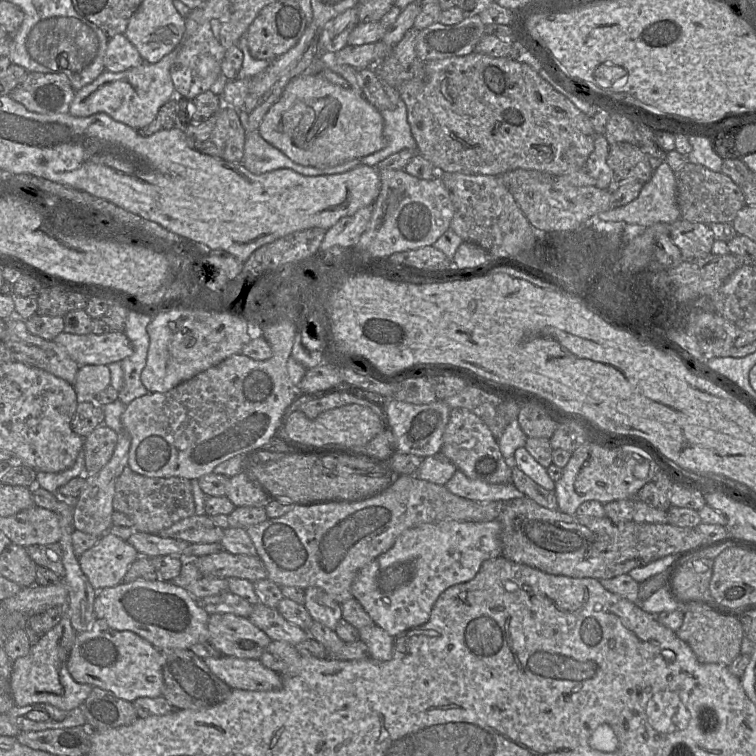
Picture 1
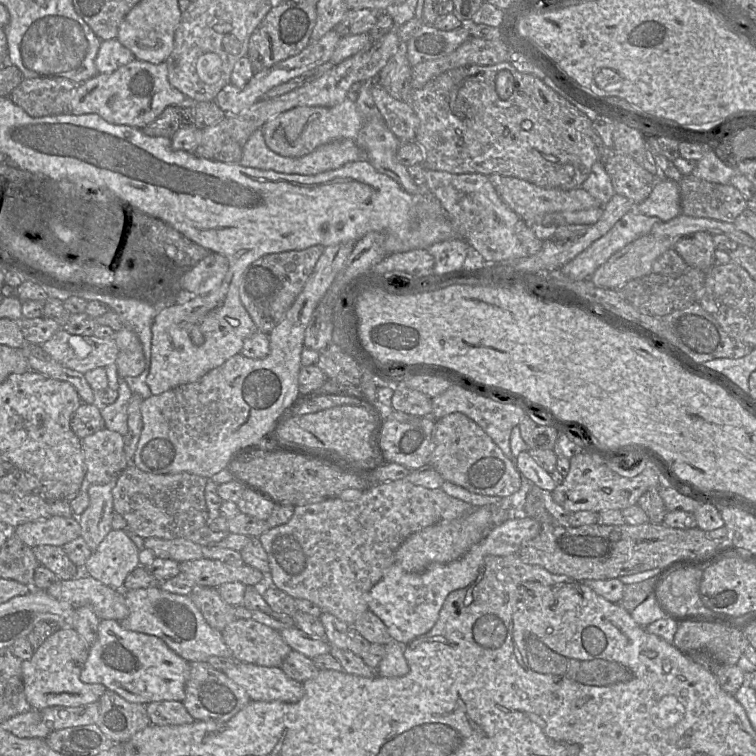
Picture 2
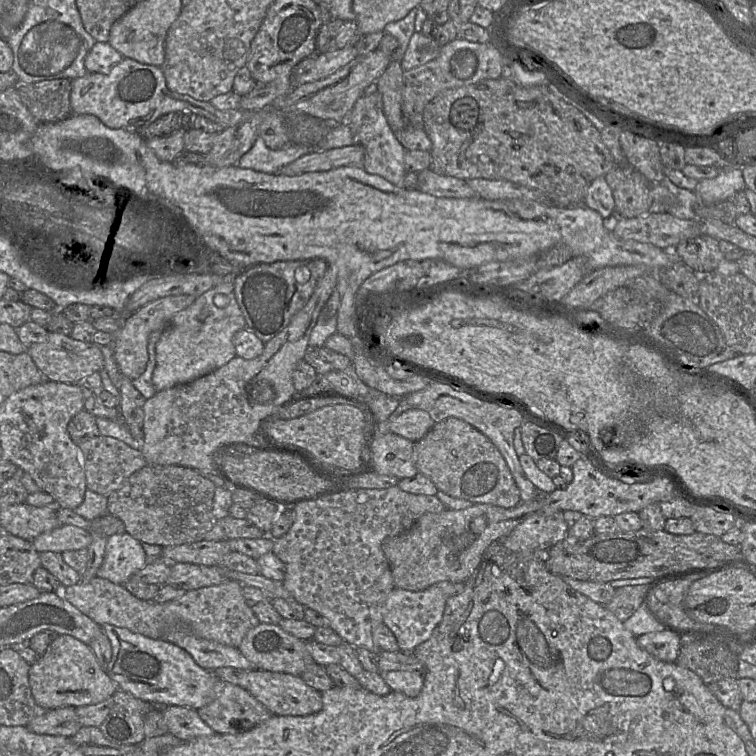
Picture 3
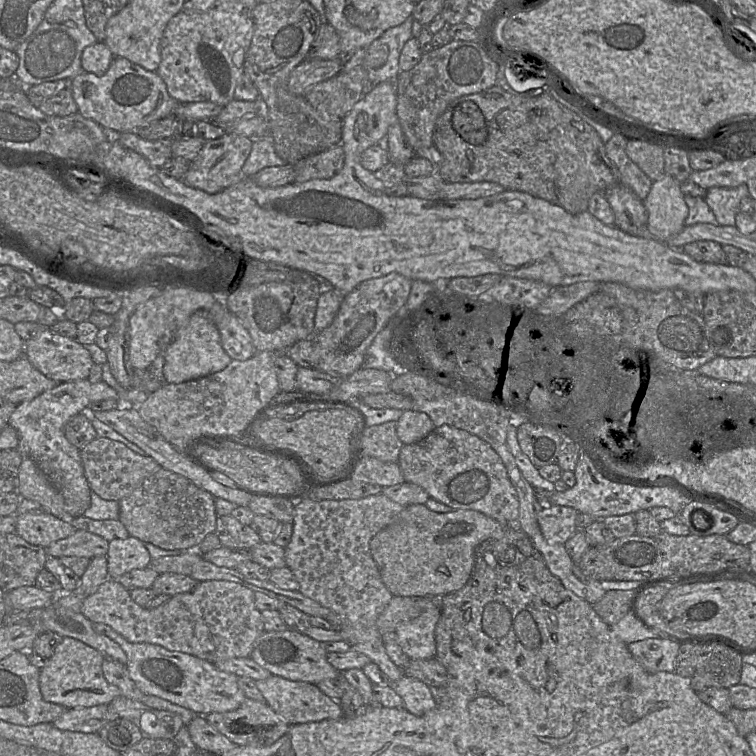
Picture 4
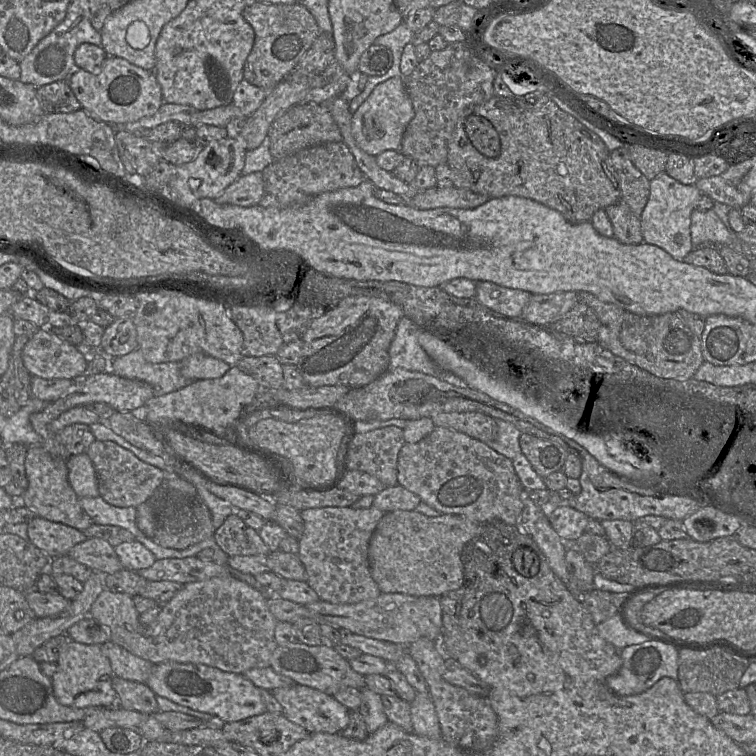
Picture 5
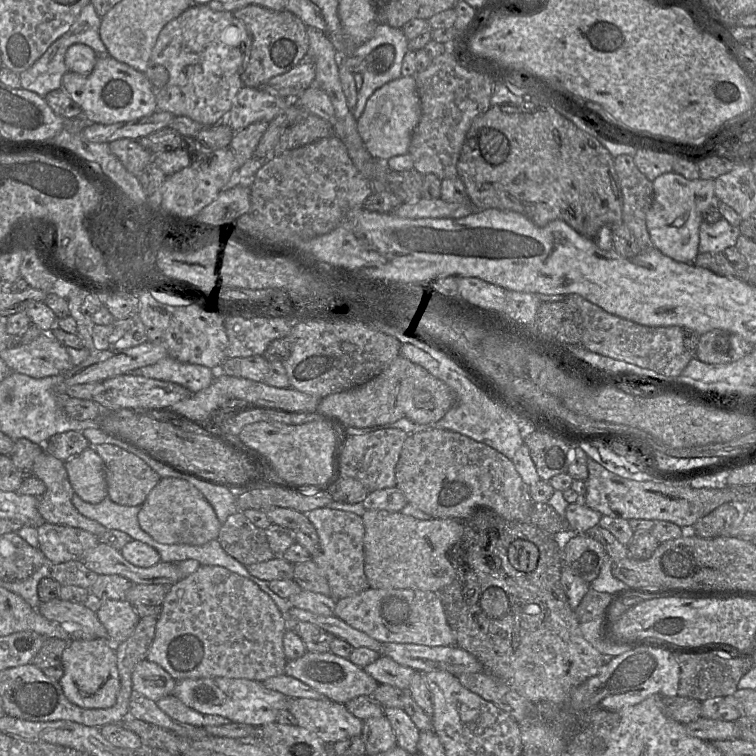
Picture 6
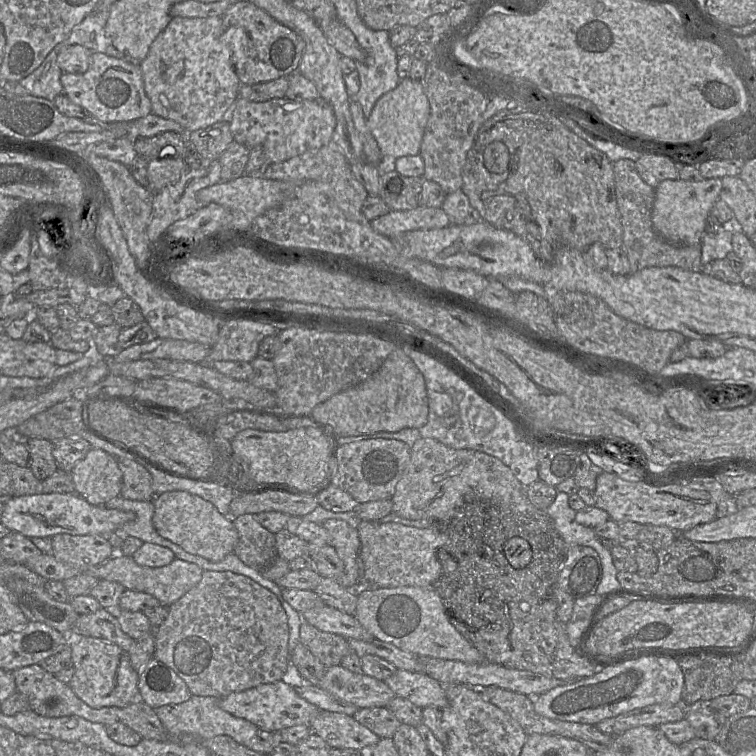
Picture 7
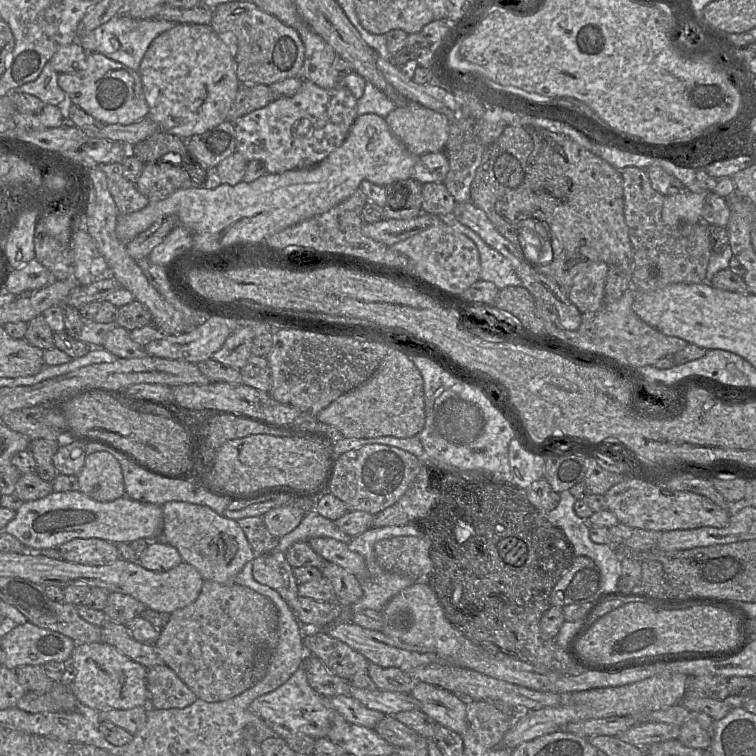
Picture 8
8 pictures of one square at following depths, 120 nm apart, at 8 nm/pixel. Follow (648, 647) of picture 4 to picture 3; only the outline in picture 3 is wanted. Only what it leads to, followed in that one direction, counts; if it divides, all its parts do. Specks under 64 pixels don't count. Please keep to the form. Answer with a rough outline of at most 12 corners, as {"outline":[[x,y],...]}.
{"outline":[[665,628],[636,642],[656,659],[676,662],[681,637]]}

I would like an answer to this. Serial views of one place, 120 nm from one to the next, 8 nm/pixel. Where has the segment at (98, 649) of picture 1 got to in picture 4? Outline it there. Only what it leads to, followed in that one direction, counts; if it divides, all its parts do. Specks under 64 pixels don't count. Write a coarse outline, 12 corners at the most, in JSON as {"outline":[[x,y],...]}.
{"outline":[[109,625],[136,686],[206,716],[247,698],[238,676]]}

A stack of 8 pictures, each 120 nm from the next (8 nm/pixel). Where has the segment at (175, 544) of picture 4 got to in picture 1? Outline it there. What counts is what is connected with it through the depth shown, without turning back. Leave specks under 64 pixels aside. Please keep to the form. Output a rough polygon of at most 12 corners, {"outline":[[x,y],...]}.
{"outline":[[124,468],[113,508],[158,534],[195,515],[191,481]]}

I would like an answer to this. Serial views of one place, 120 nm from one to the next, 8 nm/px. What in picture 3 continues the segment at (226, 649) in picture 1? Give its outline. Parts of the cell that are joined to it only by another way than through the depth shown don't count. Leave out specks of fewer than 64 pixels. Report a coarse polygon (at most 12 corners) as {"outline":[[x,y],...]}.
{"outline":[[274,624],[249,630],[238,650],[259,670],[301,676],[306,641]]}

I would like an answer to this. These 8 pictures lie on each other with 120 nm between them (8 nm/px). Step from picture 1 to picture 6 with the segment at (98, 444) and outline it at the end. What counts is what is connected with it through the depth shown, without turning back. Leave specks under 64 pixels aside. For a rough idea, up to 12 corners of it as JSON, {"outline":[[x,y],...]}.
{"outline":[[113,444],[94,450],[108,497],[141,506],[160,476]]}

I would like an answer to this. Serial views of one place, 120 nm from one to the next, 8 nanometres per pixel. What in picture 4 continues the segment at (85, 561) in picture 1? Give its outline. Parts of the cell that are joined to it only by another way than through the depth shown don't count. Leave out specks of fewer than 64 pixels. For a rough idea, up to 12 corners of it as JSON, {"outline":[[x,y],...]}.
{"outline":[[133,536],[110,541],[109,579],[118,579],[152,561]]}

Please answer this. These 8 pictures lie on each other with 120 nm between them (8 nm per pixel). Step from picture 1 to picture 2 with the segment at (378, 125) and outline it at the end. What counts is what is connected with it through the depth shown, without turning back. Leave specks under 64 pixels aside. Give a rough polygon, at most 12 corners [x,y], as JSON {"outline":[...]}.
{"outline":[[346,98],[301,106],[261,129],[270,150],[297,158],[355,141],[362,117]]}

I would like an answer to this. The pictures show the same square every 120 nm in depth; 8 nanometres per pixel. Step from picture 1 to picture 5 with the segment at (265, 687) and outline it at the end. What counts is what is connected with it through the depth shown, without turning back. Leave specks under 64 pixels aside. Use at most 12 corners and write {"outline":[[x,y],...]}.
{"outline":[[295,683],[270,692],[310,733],[341,733],[349,709]]}

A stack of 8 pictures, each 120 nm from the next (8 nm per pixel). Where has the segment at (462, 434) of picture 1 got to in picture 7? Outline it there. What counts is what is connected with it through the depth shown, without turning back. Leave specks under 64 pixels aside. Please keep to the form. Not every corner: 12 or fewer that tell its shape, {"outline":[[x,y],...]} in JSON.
{"outline":[[420,437],[396,484],[392,512],[443,520],[473,492],[528,501],[498,458]]}

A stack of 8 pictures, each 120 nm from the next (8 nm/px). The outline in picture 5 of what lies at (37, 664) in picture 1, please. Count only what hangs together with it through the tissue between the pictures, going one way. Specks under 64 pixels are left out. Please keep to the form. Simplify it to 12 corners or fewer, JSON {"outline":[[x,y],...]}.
{"outline":[[69,640],[51,677],[59,703],[110,707],[119,696],[98,644]]}

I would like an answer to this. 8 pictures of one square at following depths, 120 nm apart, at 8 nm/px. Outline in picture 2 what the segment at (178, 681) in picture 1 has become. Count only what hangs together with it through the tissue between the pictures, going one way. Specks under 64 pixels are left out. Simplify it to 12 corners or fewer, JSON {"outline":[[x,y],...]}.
{"outline":[[207,661],[189,662],[183,705],[226,722],[251,700]]}

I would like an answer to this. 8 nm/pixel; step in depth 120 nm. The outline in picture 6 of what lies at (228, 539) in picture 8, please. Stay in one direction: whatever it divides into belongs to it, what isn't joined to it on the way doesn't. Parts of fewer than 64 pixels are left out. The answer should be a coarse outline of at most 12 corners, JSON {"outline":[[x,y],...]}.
{"outline":[[161,478],[141,505],[162,544],[203,545],[221,528],[188,481]]}

